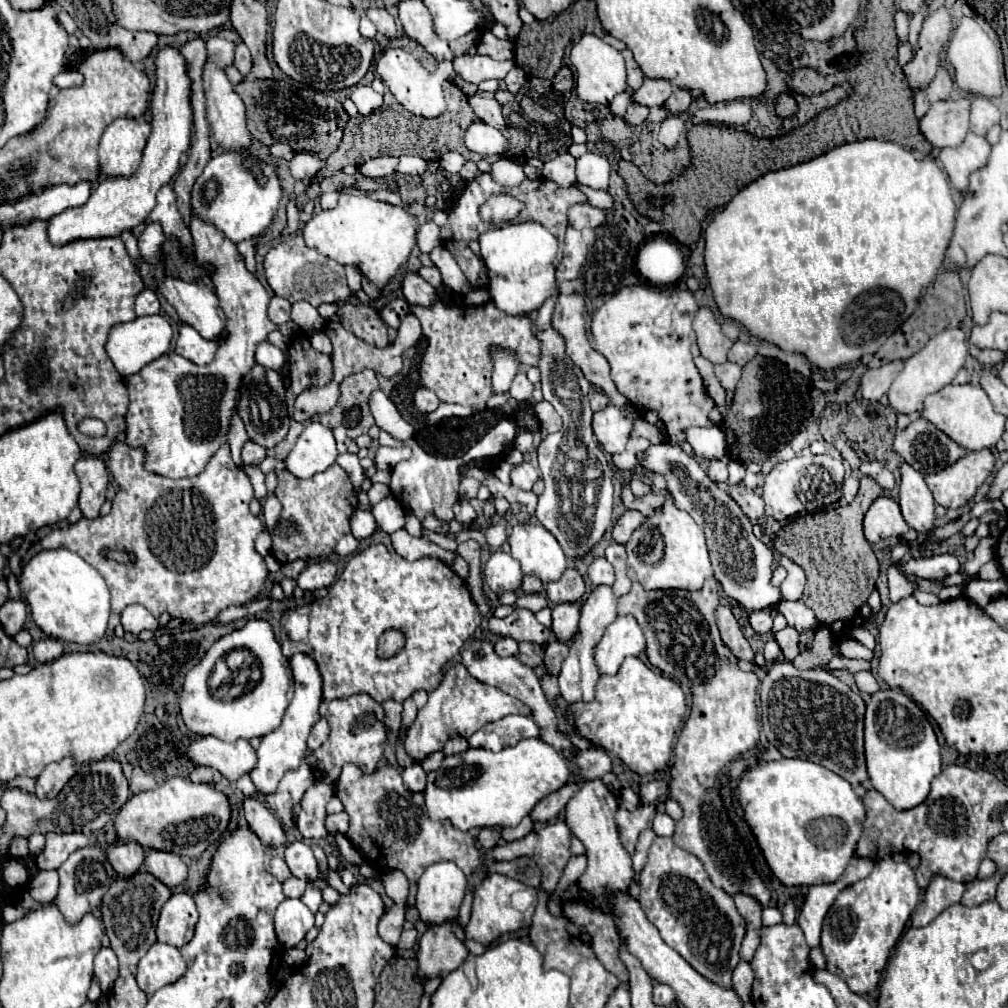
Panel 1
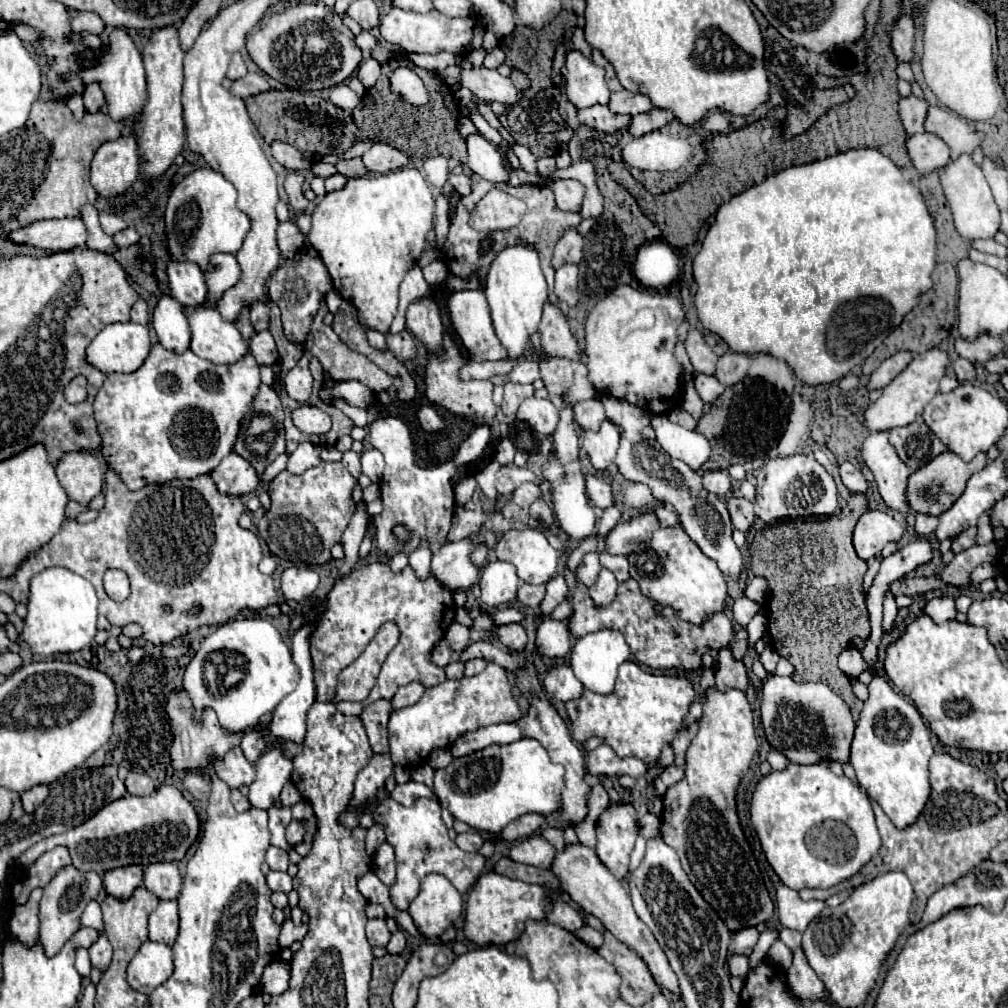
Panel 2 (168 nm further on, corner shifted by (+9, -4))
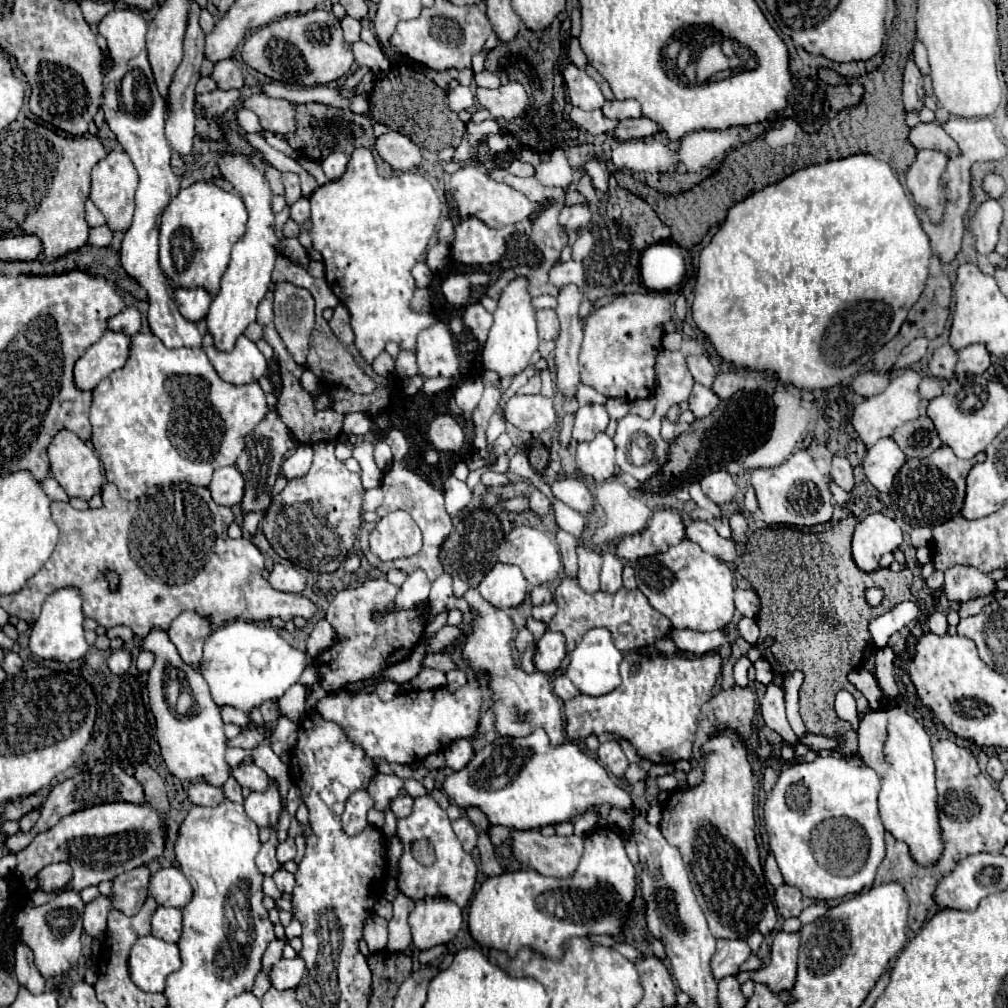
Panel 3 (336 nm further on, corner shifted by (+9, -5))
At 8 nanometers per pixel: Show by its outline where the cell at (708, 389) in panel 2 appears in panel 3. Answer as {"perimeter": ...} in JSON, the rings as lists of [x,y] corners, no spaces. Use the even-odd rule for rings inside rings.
{"perimeter":[[[695,383],[693,385],[693,391],[691,391],[691,397],[689,397],[689,409],[693,411],[693,415],[697,419],[701,419],[701,417],[711,415],[713,409],[719,405],[719,401],[721,399],[711,389]]]}

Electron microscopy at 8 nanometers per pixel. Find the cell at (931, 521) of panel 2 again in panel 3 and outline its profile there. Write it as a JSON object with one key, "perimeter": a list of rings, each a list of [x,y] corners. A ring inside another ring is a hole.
{"perimeter":[[[917,527],[911,531],[913,547],[929,547],[931,541],[933,541],[933,535],[931,535],[929,527]]]}

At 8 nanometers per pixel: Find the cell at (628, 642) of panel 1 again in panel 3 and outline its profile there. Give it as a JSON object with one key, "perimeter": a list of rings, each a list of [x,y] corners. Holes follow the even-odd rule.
{"perimeter":[[[591,629],[585,633],[583,641],[569,653],[569,667],[565,675],[573,681],[573,685],[583,695],[599,697],[599,695],[611,693],[621,683],[621,675],[619,675],[621,659],[623,659],[623,653],[613,645],[611,633],[607,629]]]}

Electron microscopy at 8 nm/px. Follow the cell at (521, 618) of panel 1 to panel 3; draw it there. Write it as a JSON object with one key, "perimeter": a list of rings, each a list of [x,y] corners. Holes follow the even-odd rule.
{"perimeter":[[[523,627],[523,629],[517,633],[517,637],[515,637],[515,647],[517,647],[517,651],[523,653],[531,643],[533,643],[533,633],[531,633],[527,627]]]}

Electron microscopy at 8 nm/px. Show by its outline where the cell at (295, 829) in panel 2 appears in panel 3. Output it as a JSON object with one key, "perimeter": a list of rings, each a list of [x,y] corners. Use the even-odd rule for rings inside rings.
{"perimeter":[[[289,837],[287,841],[277,845],[277,861],[283,865],[295,857],[295,841]]]}

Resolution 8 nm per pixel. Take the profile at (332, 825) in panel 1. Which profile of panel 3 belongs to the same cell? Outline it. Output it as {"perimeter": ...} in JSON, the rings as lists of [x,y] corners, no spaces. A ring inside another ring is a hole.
{"perimeter":[[[365,789],[355,791],[347,803],[345,803],[345,811],[341,815],[341,827],[347,835],[359,835],[365,827],[367,827],[367,813],[373,807],[373,799],[369,797],[369,793]]]}

